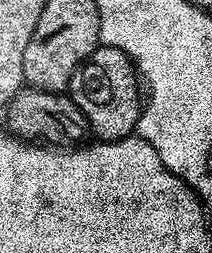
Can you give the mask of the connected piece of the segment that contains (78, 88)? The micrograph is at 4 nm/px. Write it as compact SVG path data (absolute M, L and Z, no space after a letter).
M97 47L88 60L75 70L67 95L75 102L75 106L79 106L87 118L90 133L98 141L121 140L136 133L143 111L143 88L133 61L119 49Z

